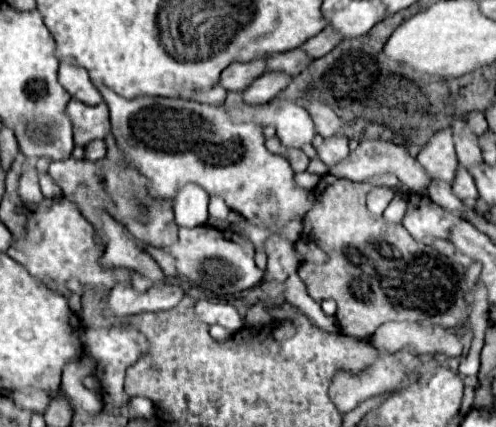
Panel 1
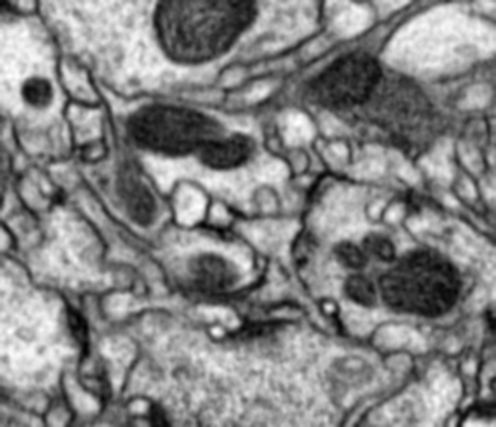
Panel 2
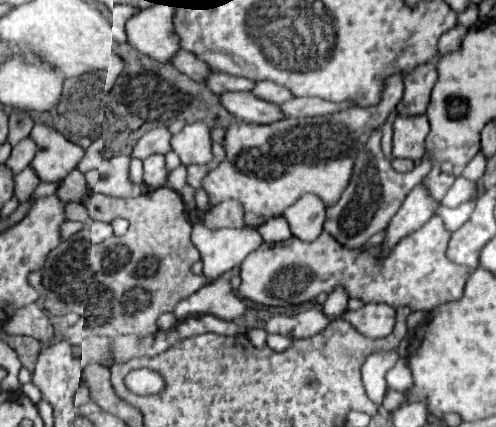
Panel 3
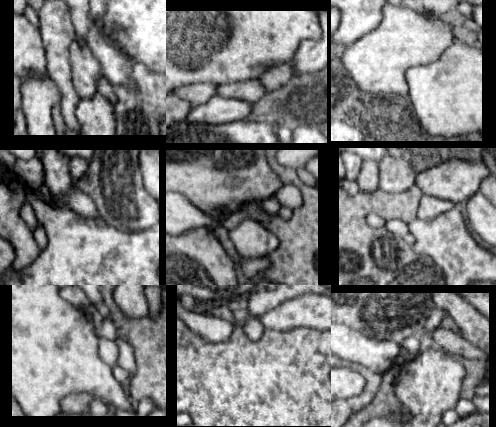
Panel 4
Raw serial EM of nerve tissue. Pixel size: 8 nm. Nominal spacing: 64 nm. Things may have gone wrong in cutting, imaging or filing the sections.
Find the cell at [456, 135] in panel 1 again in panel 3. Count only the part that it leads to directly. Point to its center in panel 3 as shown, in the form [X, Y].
[20, 157]

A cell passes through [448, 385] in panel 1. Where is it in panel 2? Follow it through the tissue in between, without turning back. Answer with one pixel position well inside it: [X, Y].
[416, 418]

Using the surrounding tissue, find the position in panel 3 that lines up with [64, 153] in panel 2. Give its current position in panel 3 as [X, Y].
[430, 165]

